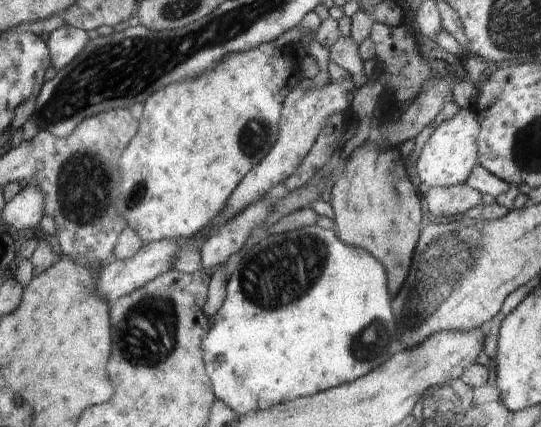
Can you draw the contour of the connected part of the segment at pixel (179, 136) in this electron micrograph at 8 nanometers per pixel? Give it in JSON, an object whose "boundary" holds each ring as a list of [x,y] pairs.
{"boundary":[[[274,41],[259,44],[255,49],[244,52],[228,53],[223,56],[210,70],[203,72],[196,78],[186,77],[182,82],[174,82],[146,100],[144,112],[139,119],[138,132],[136,132],[136,142],[124,150],[120,157],[121,185],[118,187],[118,200],[116,210],[127,220],[130,225],[143,240],[144,244],[152,241],[164,239],[189,239],[198,235],[209,222],[224,208],[228,197],[240,184],[240,181],[247,172],[250,172],[271,150],[279,135],[279,118],[283,109],[283,102],[292,89],[296,89],[304,79],[299,62],[293,57],[294,53],[289,47],[279,47]]]}

